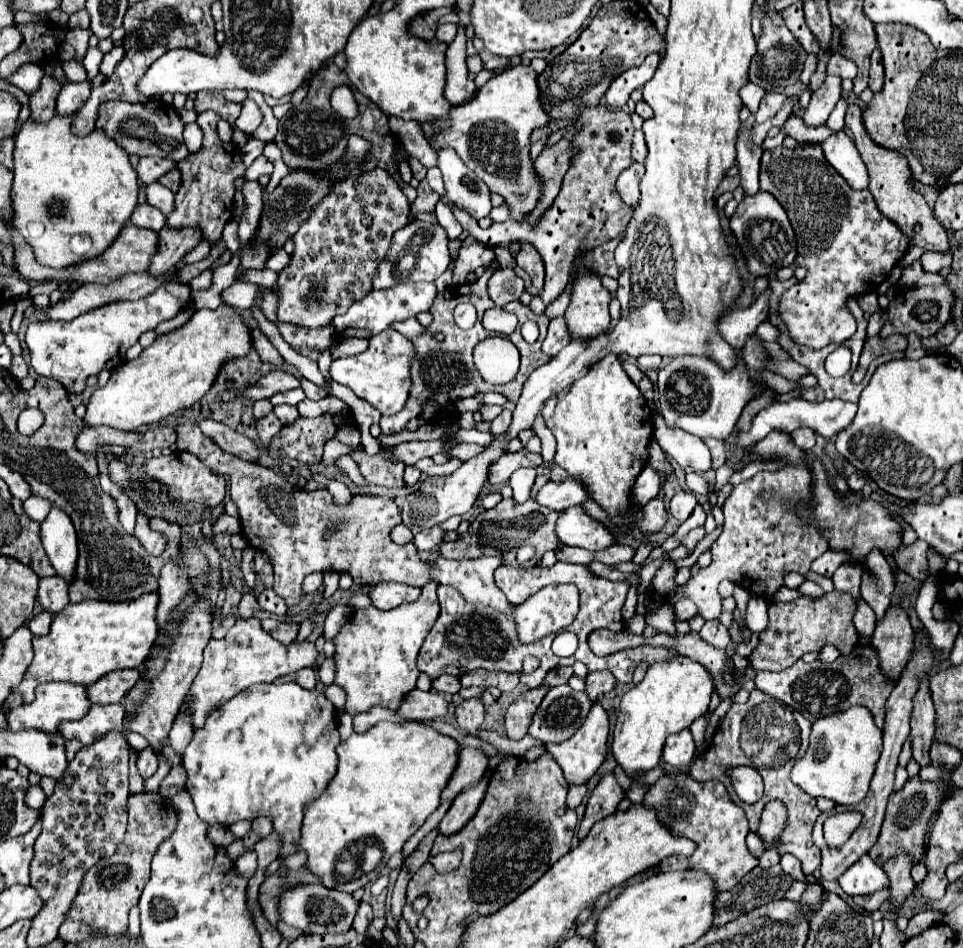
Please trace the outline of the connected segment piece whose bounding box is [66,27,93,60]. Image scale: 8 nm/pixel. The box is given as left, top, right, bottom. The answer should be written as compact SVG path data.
M76 27L68 29L66 32L66 41L76 50L77 59L83 60L88 47L88 40L93 33L91 29L81 29Z

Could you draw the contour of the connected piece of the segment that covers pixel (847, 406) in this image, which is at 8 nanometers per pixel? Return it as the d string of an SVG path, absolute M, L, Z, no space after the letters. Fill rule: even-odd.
M803 398L799 400L791 400L787 404L783 402L777 402L777 404L771 404L769 408L761 410L755 420L753 420L753 428L749 432L733 432L729 436L729 442L739 446L739 448L747 448L759 440L763 440L771 430L781 430L781 432L793 432L795 428L801 428L801 426L807 426L811 428L813 432L821 434L823 438L833 438L835 434L839 434L839 430L845 430L853 418L855 418L855 412L857 412L857 404L851 404L851 402L845 402L845 400L823 400L823 402L807 402Z

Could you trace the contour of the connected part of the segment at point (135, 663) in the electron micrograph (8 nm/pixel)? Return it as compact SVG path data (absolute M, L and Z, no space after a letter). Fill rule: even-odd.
M143 594L133 602L69 602L53 618L49 634L33 636L35 658L29 664L23 682L15 686L13 692L19 692L23 696L23 704L27 704L33 700L35 688L43 682L61 680L79 686L91 686L107 672L121 668L139 668L159 634L155 622L155 604L157 594Z

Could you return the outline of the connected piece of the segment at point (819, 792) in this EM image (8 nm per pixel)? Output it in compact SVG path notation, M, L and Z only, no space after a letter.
M853 706L845 712L819 718L809 736L807 754L795 762L791 780L811 796L825 796L837 804L855 806L869 790L875 764L881 754L881 730L875 726L865 706Z

